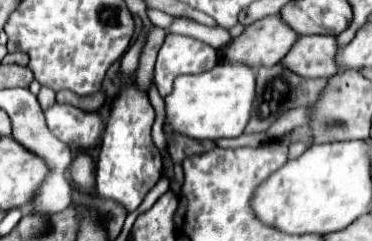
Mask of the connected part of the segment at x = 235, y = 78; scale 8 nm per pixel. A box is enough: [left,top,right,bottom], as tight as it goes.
[164,63,256,139]

